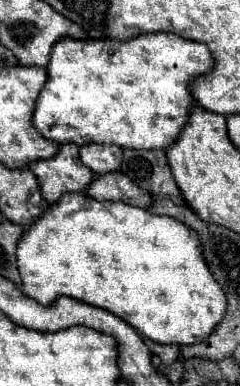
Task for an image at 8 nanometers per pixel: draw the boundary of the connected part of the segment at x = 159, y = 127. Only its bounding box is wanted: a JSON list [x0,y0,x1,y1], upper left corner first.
[33,32,213,150]

